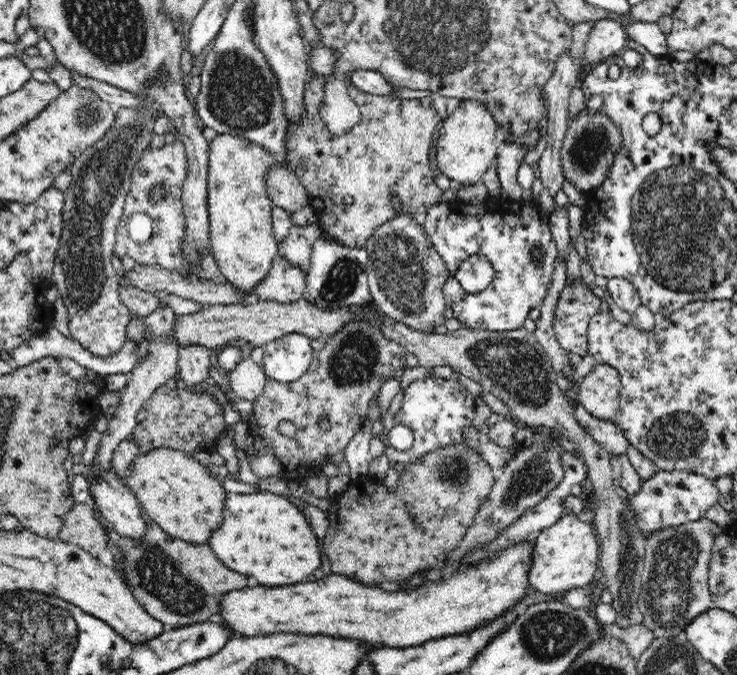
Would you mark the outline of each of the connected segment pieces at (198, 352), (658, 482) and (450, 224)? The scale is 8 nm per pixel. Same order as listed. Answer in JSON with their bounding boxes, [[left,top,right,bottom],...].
[[178,346,213,387],[628,470,720,536],[421,196,558,333]]

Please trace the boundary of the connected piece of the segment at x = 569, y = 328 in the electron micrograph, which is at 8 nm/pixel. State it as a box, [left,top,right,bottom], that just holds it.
[554,279,600,357]

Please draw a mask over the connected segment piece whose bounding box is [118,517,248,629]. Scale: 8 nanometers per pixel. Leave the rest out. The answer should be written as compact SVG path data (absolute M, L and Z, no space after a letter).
M147 517L146 521L148 521L148 530L146 530L146 536L142 538L142 542L135 542L129 538L118 538L120 549L127 556L125 566L127 566L127 574L133 585L137 602L148 614L158 619L166 629L176 629L212 620L220 621L223 597L228 595L228 592L248 588L248 578L244 574L236 574L236 572L228 570L220 560L216 560L210 546L194 544L173 537Z

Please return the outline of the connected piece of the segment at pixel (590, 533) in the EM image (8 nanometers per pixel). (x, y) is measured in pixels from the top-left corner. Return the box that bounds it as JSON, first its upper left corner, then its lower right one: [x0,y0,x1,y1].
[530,514,600,596]

